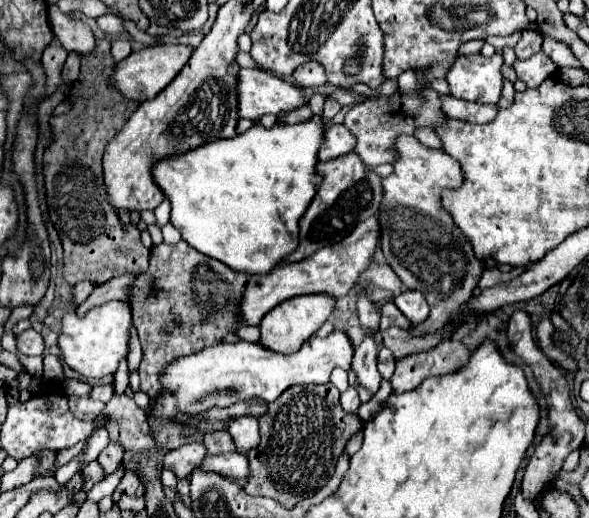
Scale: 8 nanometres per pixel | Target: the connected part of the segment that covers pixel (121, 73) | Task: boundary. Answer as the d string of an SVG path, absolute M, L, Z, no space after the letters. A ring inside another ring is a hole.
M156 45L156 47L144 47L140 51L134 51L126 59L114 65L114 71L112 71L112 81L116 83L114 87L124 97L140 103L146 99L154 99L186 65L190 55L192 55L192 47L188 45Z

